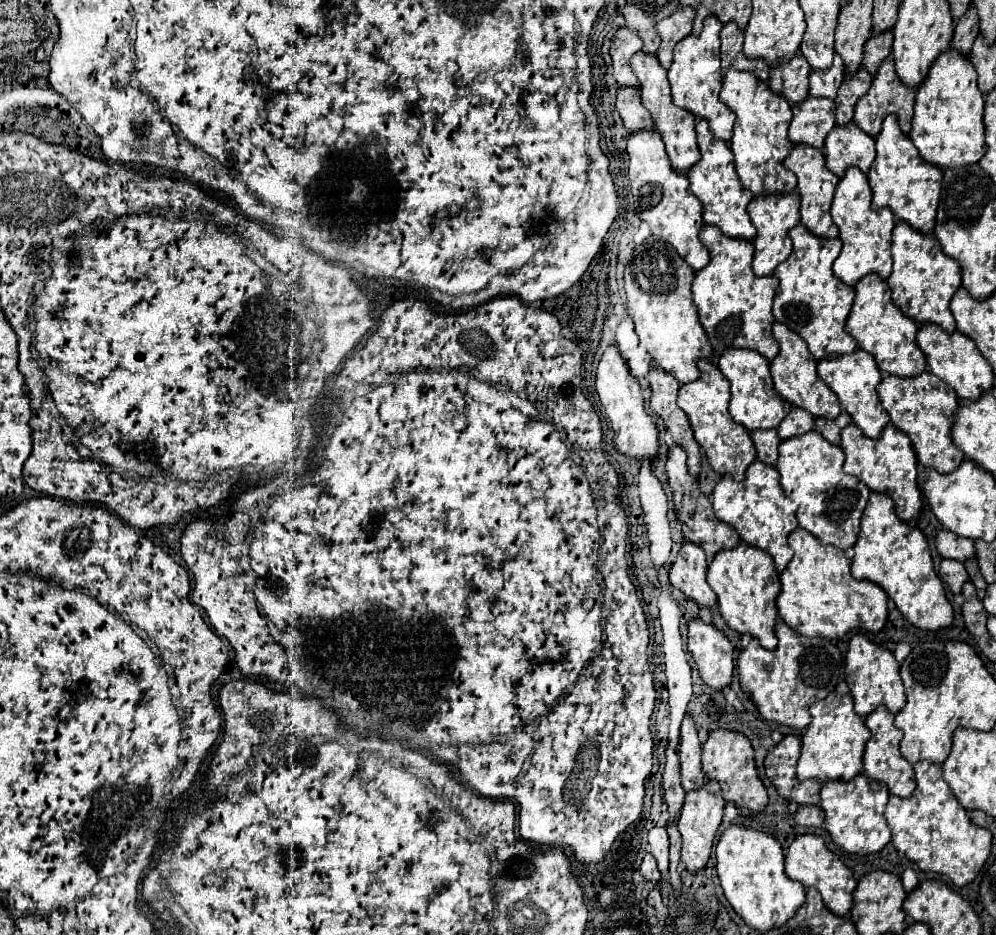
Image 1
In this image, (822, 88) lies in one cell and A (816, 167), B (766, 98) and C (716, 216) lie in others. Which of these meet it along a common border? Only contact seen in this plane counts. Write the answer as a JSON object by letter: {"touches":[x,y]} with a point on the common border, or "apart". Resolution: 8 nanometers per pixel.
{"A":"apart","B":"apart","C":"apart"}

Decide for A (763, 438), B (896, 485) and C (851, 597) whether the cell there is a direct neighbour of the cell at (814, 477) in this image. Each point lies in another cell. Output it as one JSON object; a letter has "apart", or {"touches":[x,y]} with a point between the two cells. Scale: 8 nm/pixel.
{"A":{"touches":[777,452]},"B":{"touches":[852,474]},"C":{"touches":[819,539]}}

